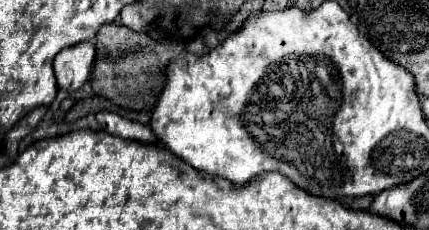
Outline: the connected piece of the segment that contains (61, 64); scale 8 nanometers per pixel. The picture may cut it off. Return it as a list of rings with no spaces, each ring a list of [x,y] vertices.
[[[83,42],[69,48],[63,48],[53,62],[55,78],[59,88],[67,92],[79,90],[91,74],[91,66],[95,60],[95,44]]]

